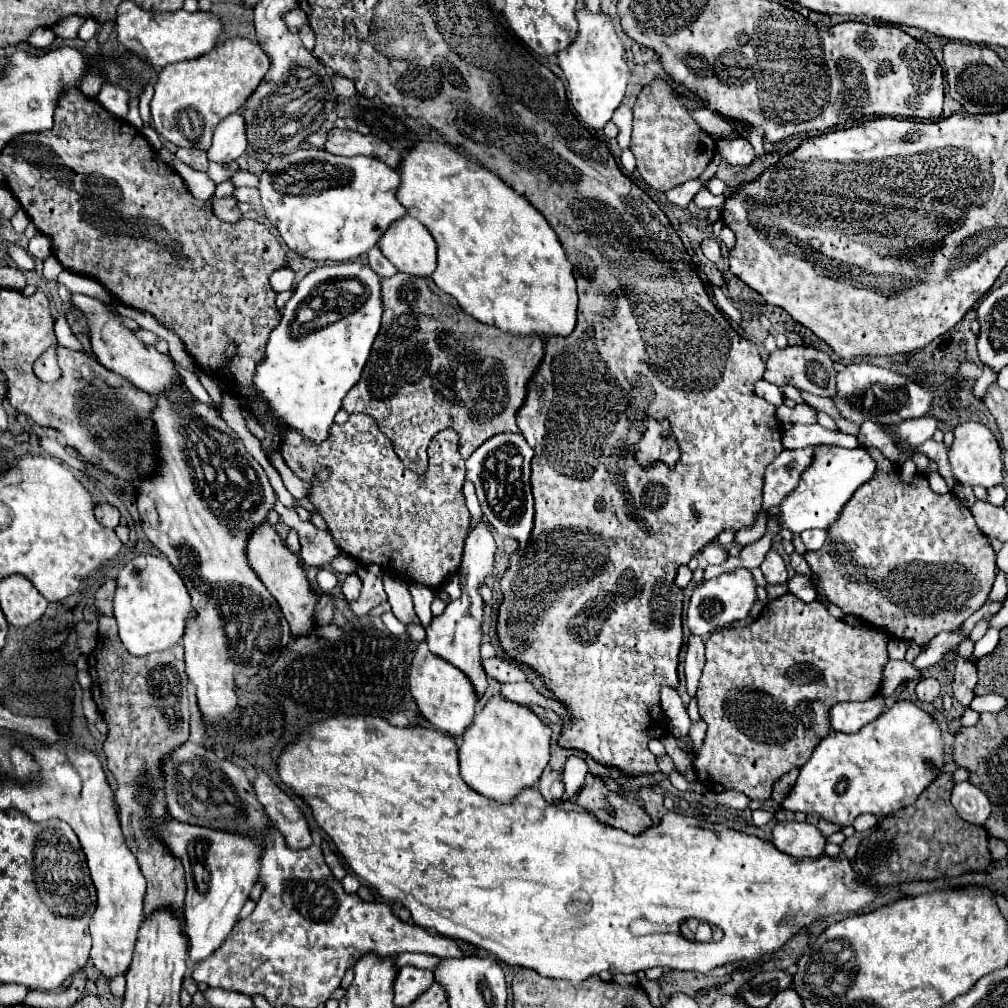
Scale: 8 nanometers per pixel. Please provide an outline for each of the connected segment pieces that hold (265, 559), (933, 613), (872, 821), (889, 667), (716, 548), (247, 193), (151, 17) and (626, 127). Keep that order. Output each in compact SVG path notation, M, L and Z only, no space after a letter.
M261 523L255 527L247 539L247 561L249 567L257 573L261 583L269 589L269 593L277 599L287 623L291 625L293 635L309 635L313 629L313 609L317 605L317 597L311 591L303 567L299 567L297 555L293 555L277 531L269 523Z
M869 447L869 453L873 453L873 457L877 457L877 477L869 483L865 483L859 493L853 495L853 501L849 501L849 505L845 505L841 517L837 519L837 525L831 525L827 531L829 531L829 537L825 541L825 545L819 549L819 551L811 551L811 553L805 553L805 561L809 563L809 567L813 569L813 573L819 577L819 589L817 589L817 597L821 599L827 599L831 603L835 603L845 615L853 615L877 629L885 629L889 635L897 637L897 639L905 639L905 641L913 641L917 645L927 645L935 635L939 635L941 631L953 631L953 629L959 629L967 617L971 617L979 607L985 605L985 601L989 599L989 591L993 587L993 581L995 581L995 551L991 547L991 543L987 541L987 537L979 531L977 523L975 523L975 517L971 515L971 511L963 505L959 505L959 501L953 497L953 493L945 493L945 495L937 495L931 491L927 479L923 475L917 475L909 485L903 485L899 481L899 467L895 467L889 459L885 459L881 455L881 451L877 451L875 447Z
M859 815L853 823L855 831L867 831L867 829L873 829L877 825L877 817L875 815Z
M889 659L885 669L883 669L883 681L881 681L881 695L887 697L893 693L893 689L897 685L901 685L905 679L921 679L921 671L915 669L911 663L907 661L897 661L897 659Z
M709 543L709 545L703 547L703 557L707 559L709 565L719 565L719 563L723 563L727 559L727 553L725 553L725 549L721 545Z
M237 187L233 195L235 195L237 201L245 201L245 203L249 203L253 207L261 207L259 205L259 193L257 193L255 187Z
M125 1L117 9L117 37L125 49L137 51L157 69L163 69L169 63L189 61L211 53L217 47L219 35L223 33L221 17L205 11L189 13L185 9L171 11L171 13L151 13L135 5L133 1Z
M619 105L615 109L615 115L611 119L617 127L619 127L619 135L617 135L617 143L621 149L629 147L629 139L631 139L631 107L629 105Z

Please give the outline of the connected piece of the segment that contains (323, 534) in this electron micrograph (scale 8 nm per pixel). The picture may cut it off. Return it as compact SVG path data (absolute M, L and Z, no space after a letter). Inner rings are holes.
M275 501L275 511L281 515L285 525L289 525L299 533L301 559L305 561L305 565L313 565L313 567L327 565L337 553L341 553L335 547L335 541L329 531L319 531L309 521L307 523L301 521L299 515L293 509L287 509L281 501Z

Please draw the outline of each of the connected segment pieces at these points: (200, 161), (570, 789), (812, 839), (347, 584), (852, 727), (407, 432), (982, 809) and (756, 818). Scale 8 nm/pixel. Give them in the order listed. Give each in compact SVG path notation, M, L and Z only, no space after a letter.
M177 149L175 155L183 163L187 163L191 169L207 171L207 167L209 167L209 159L207 159L207 151L205 149Z
M577 755L569 757L565 763L565 769L563 769L563 783L565 783L565 791L567 791L569 799L573 799L575 793L581 789L585 775L587 775L585 759L581 759Z
M777 821L771 835L773 845L795 859L823 855L823 847L827 841L813 825L797 821Z
M357 573L347 575L347 577L345 577L345 581L343 581L343 587L341 587L341 591L343 591L345 599L347 599L347 601L355 601L355 599L359 597L361 585L363 585L363 581L359 579L359 575L357 575Z
M873 697L865 703L837 703L831 709L831 727L843 733L857 733L861 727L877 719L883 711L883 697Z
M397 273L389 279L381 279L381 295L385 305L385 317L381 337L373 345L373 353L365 365L361 381L345 395L343 407L347 413L371 415L379 429L393 441L397 457L413 473L425 475L427 449L435 433L453 427L459 433L459 449L467 459L485 439L493 433L517 431L515 413L525 399L525 385L543 357L543 339L531 335L501 333L495 325L485 325L467 315L461 307L443 305L439 293L433 291L433 279Z
M969 781L955 785L953 795L951 795L951 803L957 809L959 817L973 823L973 825L983 825L991 813L991 805L989 805L987 795L979 787L971 785Z
M754 810L752 811L752 820L753 824L757 827L764 825L768 822L770 822L773 818L777 810L771 810L771 811L765 811L765 810Z

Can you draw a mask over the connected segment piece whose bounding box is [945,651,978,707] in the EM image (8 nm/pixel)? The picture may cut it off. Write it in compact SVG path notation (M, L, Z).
M955 651L945 653L945 659L957 663L953 683L951 683L953 685L953 697L963 706L968 707L975 697L972 689L976 687L978 682L977 669L973 662L955 657Z

